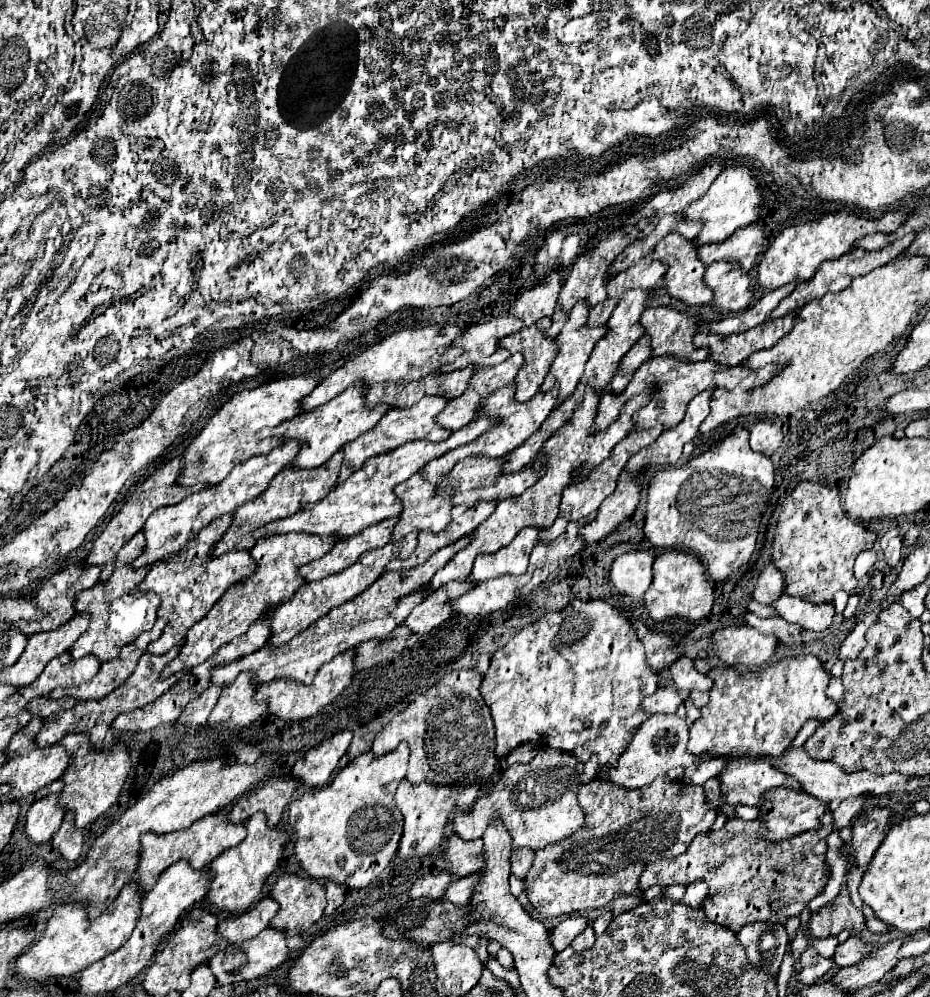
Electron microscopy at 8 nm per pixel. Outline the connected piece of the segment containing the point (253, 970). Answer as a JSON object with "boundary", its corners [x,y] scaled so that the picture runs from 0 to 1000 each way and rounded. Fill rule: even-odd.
{"boundary":[[[283,932],[276,940],[259,946],[259,954],[263,956],[263,968],[255,972],[259,984],[285,978],[311,962],[306,938],[298,932]]]}

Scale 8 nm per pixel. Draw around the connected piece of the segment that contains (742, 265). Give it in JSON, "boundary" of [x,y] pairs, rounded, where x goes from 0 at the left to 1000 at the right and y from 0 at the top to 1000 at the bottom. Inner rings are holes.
{"boundary":[[[803,226],[792,230],[782,242],[754,246],[749,250],[749,258],[756,266],[765,266],[769,262],[790,262],[797,272],[808,272],[808,268],[816,262],[820,252],[820,230],[816,226]]]}

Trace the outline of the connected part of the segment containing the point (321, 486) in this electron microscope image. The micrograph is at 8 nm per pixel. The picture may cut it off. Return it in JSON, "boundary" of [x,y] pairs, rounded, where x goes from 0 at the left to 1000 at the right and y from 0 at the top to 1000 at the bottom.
{"boundary":[[[362,452],[349,466],[339,468],[339,470],[306,468],[302,474],[298,474],[298,478],[294,478],[294,484],[289,484],[283,494],[278,494],[272,503],[263,503],[263,507],[257,507],[257,511],[251,513],[251,525],[246,527],[244,535],[231,545],[225,559],[227,557],[240,557],[240,555],[248,553],[248,549],[255,547],[255,543],[259,539],[263,539],[266,535],[283,529],[285,525],[306,521],[306,519],[319,515],[322,511],[326,511],[328,507],[345,503],[358,490],[360,480],[365,478],[365,470],[367,470],[367,452]]]}

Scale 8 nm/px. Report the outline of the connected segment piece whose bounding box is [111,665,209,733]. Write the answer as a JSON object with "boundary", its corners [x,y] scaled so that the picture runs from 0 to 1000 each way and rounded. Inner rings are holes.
{"boundary":[[[214,667],[201,673],[195,679],[195,683],[190,683],[182,693],[177,693],[165,705],[128,717],[122,723],[119,731],[132,733],[132,735],[152,735],[177,725],[186,725],[195,717],[195,711],[199,711],[199,707],[205,701],[214,699],[223,691],[223,687],[225,683],[220,683],[218,679],[218,667]]]}

